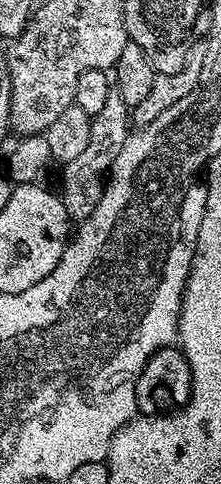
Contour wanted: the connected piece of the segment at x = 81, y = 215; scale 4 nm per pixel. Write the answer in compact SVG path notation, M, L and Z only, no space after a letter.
M118 93L106 100L106 105L92 118L90 124L90 141L86 149L74 160L63 163L64 190L62 197L69 219L73 223L85 222L98 208L98 200L102 200L102 192L109 177L114 160L118 160L118 152L122 152L122 144L126 144L130 133L130 108Z

